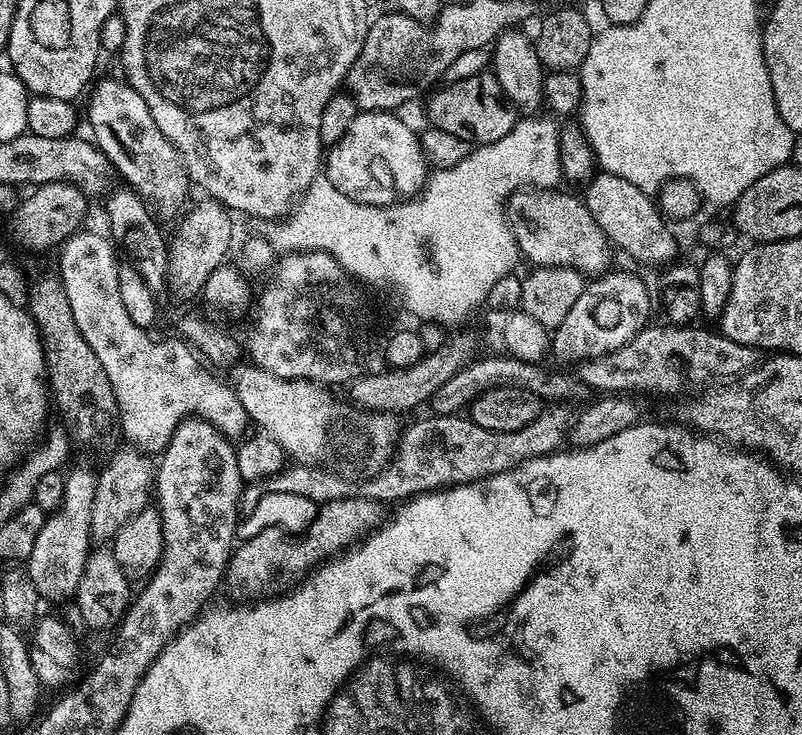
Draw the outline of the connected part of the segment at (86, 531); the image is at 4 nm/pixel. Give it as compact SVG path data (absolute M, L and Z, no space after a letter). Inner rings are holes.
M84 464L71 468L67 469L64 477L65 493L62 495L61 504L54 512L45 515L42 530L39 531L34 548L26 561L30 582L34 582L34 590L38 590L40 599L44 602L68 602L75 597L78 582L82 582L84 567L90 555L90 518L94 506L97 473L91 472Z

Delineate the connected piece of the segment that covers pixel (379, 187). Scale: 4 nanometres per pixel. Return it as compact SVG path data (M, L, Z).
M361 111L354 122L350 122L350 130L346 130L338 143L327 149L326 175L338 190L342 190L342 194L346 194L346 198L354 198L363 204L386 206L397 203L401 198L415 196L424 187L430 175L430 165L424 156L421 137L416 132L412 133L411 126L396 116L399 115L391 111Z

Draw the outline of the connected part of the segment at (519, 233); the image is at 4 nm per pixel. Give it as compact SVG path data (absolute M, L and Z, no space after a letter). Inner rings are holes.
M519 188L506 201L508 224L520 248L521 257L529 260L529 265L537 268L546 266L566 266L596 278L609 271L613 263L614 248L607 234L594 222L590 210L585 206L579 195L571 196L568 192L560 192L556 188Z

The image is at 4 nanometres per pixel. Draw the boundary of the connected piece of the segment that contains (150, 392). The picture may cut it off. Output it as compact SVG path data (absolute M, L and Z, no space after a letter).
M81 230L64 241L58 252L58 275L82 338L98 354L98 362L102 362L102 370L110 378L120 411L118 428L123 439L125 436L128 439L125 441L141 453L163 453L174 430L187 416L209 420L229 438L243 437L244 427L249 427L250 421L234 388L200 365L201 357L187 340L151 340L149 333L126 314L122 294L118 294L121 261L116 260L113 241L104 236Z

